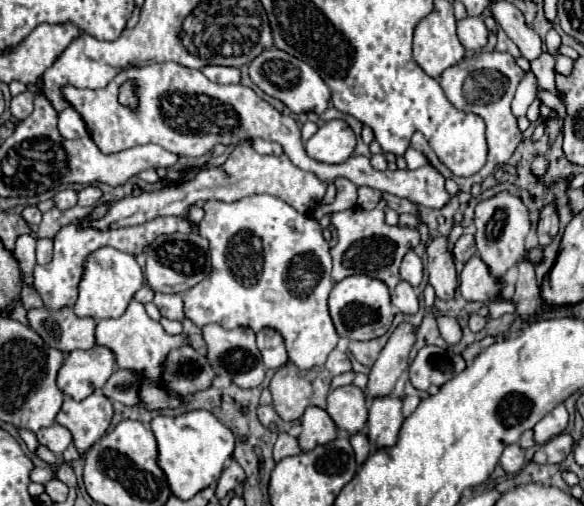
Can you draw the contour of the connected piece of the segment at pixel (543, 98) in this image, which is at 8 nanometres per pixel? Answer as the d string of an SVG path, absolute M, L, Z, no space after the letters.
M537 88L537 100L541 102L541 104L545 104L545 106L549 106L549 108L555 108L557 112L559 112L559 116L561 116L561 120L565 118L565 108L563 108L563 104L561 104L561 100L555 96L555 94L551 94L551 92L547 92L547 90L543 90L543 88Z

